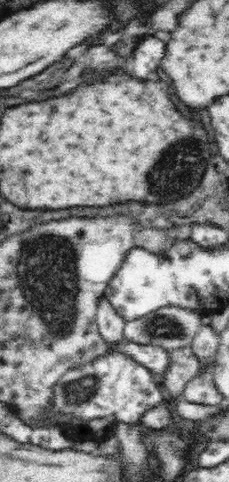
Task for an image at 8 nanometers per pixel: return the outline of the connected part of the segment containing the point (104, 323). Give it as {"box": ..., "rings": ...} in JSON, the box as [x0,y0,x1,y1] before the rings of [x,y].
{"box":[96,298,130,348],"rings":[[[104,298],[99,302],[96,320],[100,334],[108,346],[117,348],[130,343],[124,333],[127,320],[122,318]]]}

